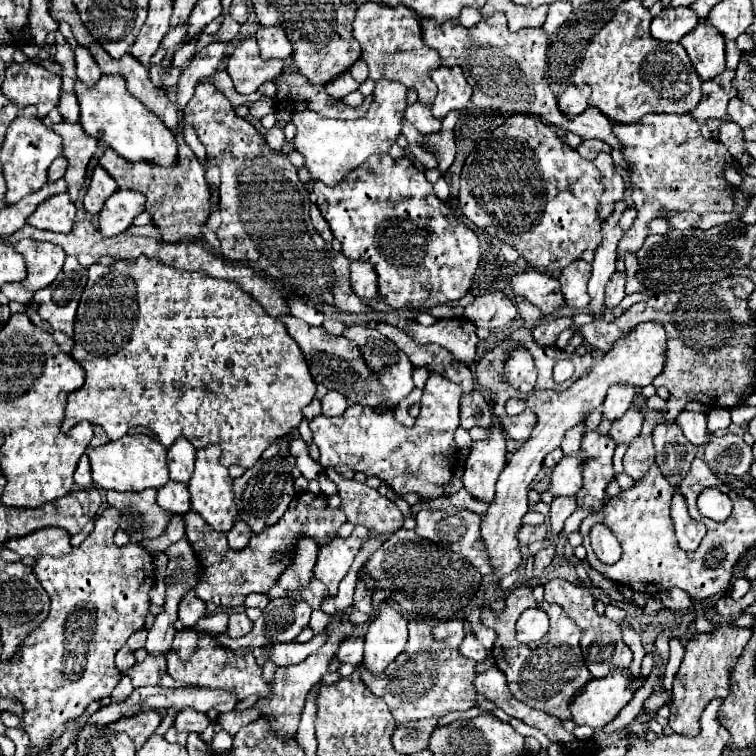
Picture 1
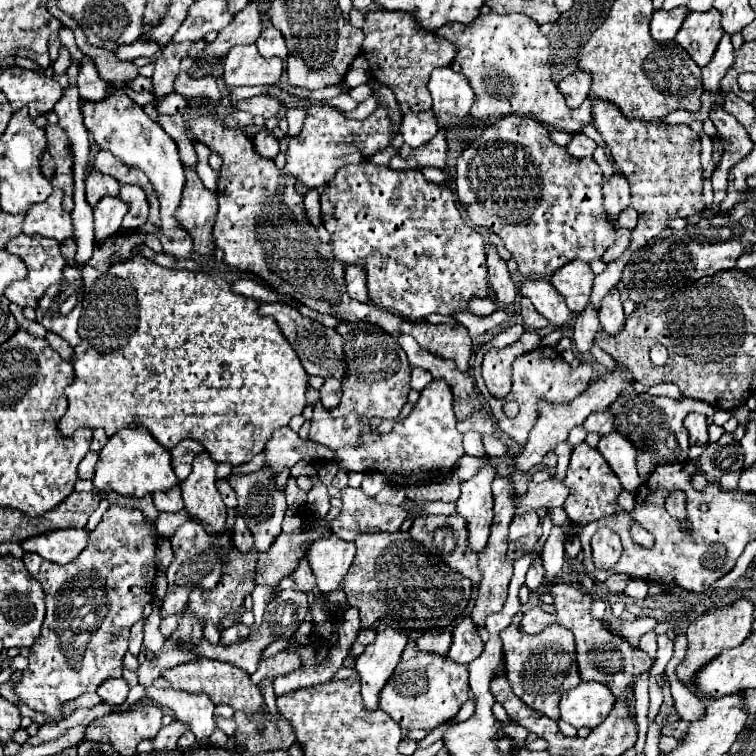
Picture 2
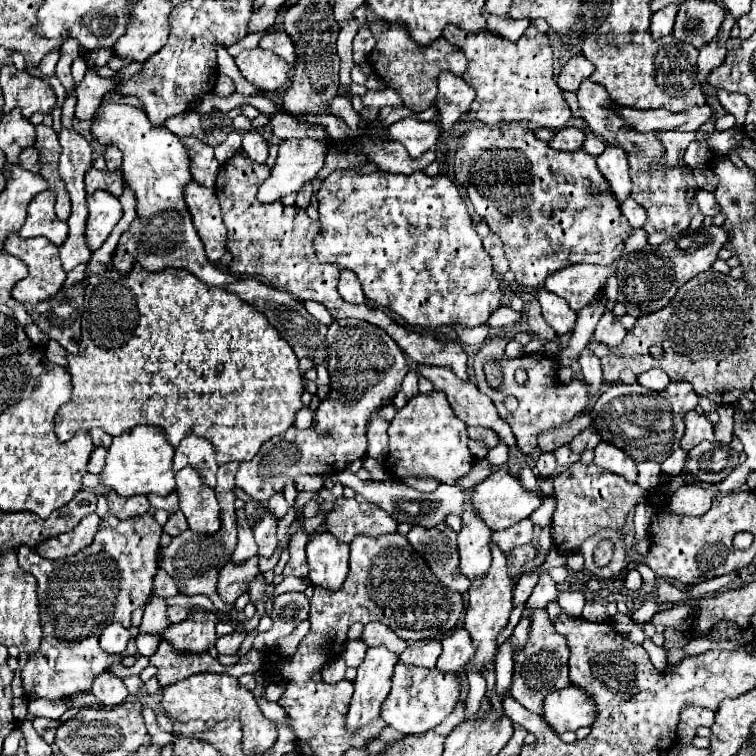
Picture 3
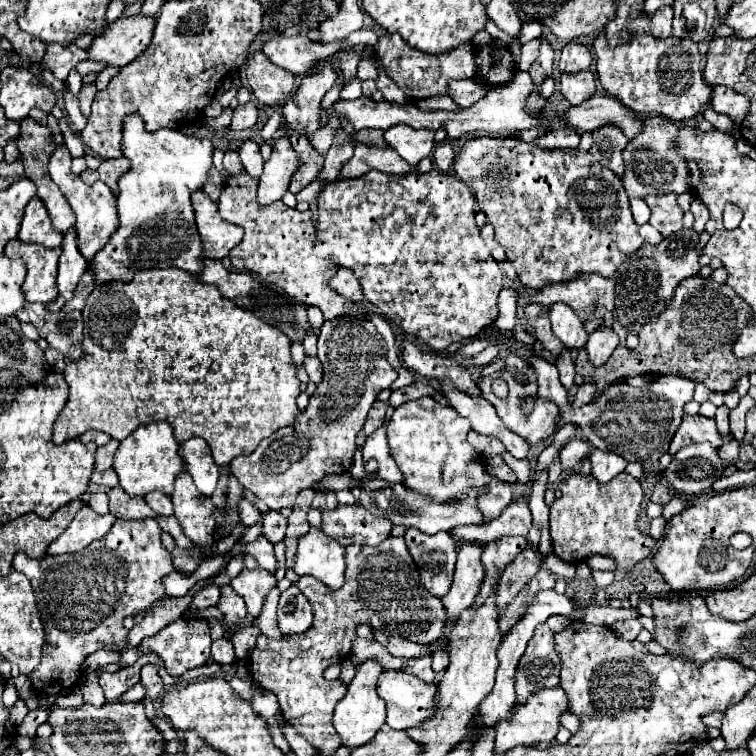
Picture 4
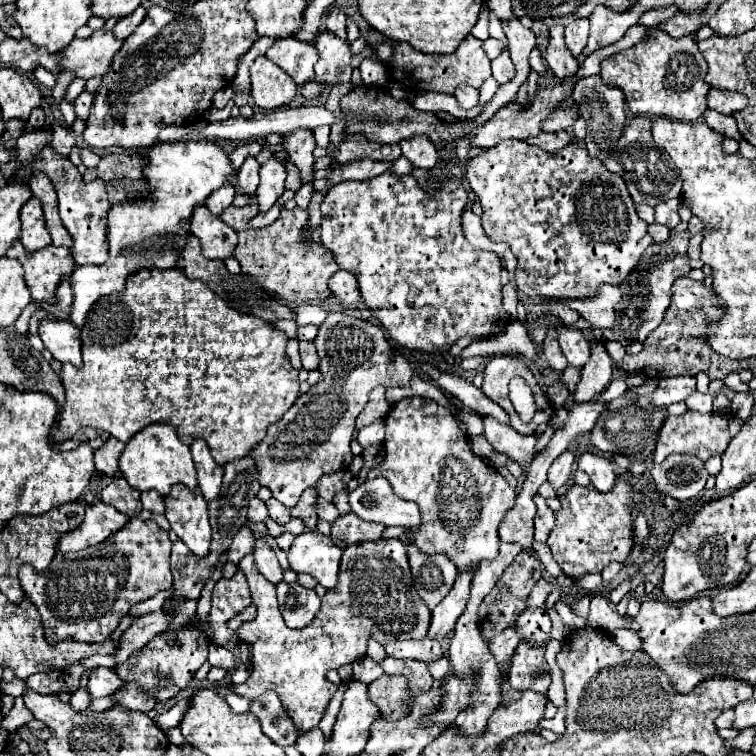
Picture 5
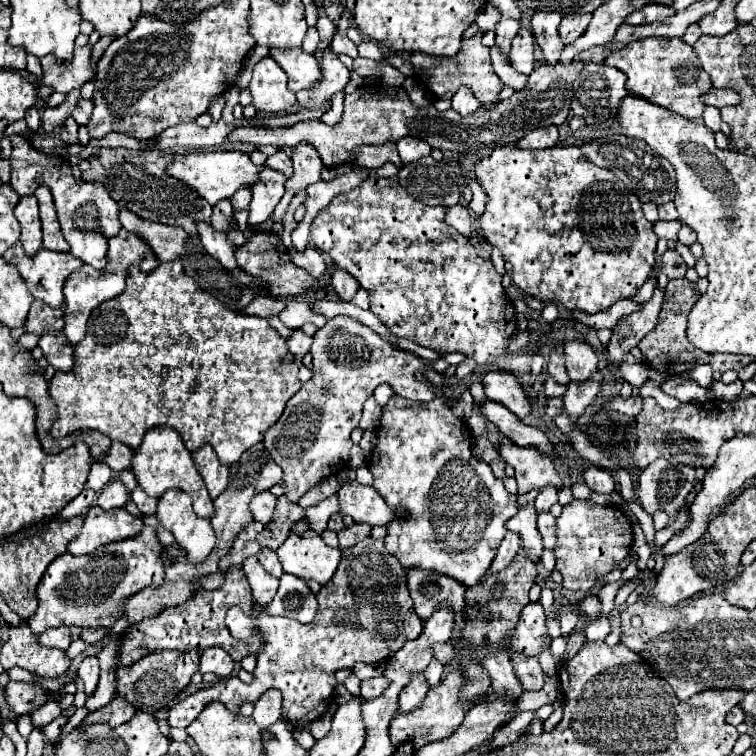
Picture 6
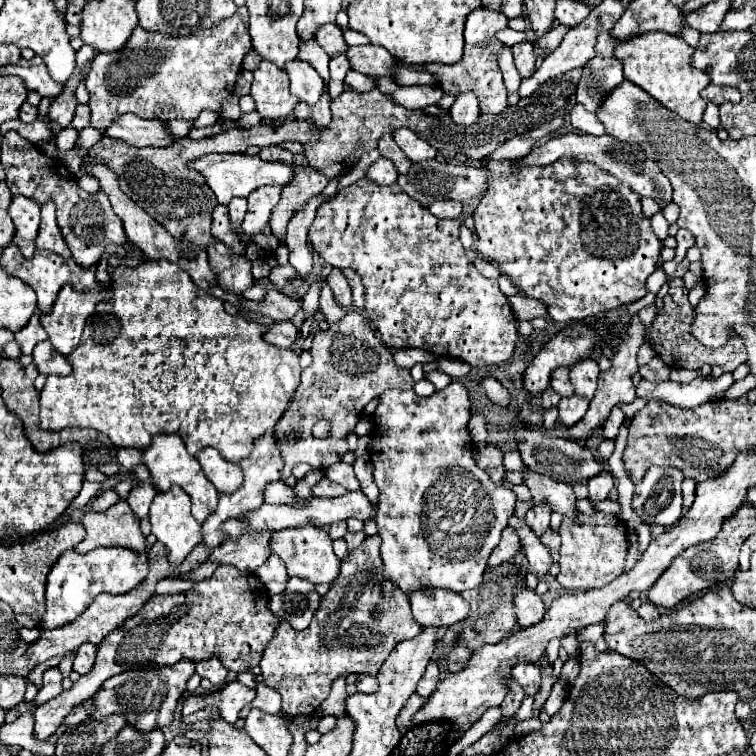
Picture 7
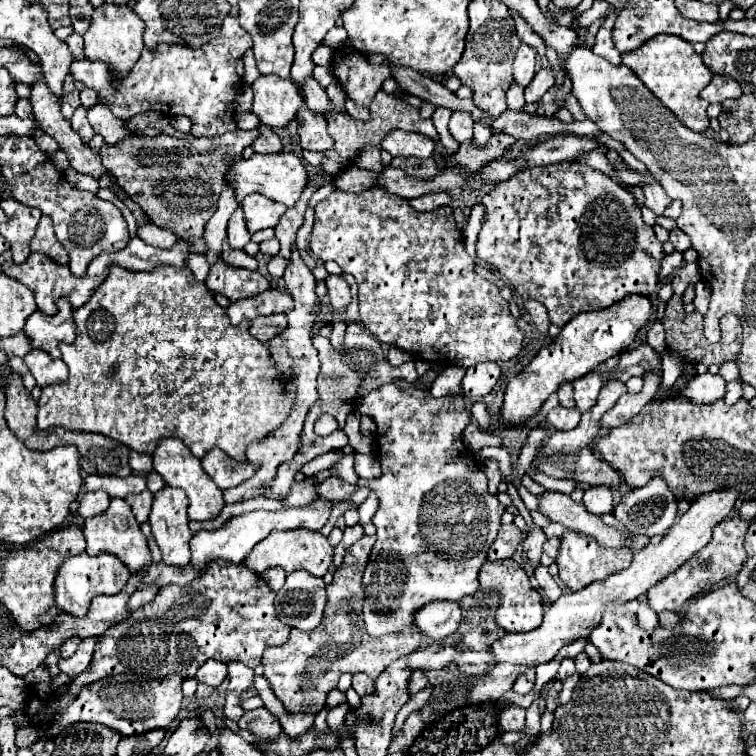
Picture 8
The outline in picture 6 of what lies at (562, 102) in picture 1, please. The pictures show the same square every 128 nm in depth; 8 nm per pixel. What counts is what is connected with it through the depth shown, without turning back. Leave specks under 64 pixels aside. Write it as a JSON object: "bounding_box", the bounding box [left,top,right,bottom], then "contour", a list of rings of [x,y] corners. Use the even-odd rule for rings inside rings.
{"bounding_box":[560,14,590,44],"contour":[[[572,14],[572,16],[564,16],[562,24],[560,24],[560,38],[564,44],[572,44],[576,38],[580,38],[584,34],[584,30],[590,24],[590,14]]]}

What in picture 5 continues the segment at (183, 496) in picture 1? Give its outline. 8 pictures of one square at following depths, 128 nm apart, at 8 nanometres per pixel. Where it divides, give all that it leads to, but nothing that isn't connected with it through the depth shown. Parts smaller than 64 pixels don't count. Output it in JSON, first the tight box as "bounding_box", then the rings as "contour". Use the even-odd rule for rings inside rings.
{"bounding_box":[142,490,164,514],"contour":[[[148,490],[142,494],[142,506],[150,510],[152,514],[164,514],[164,496],[160,496],[156,490]]]}

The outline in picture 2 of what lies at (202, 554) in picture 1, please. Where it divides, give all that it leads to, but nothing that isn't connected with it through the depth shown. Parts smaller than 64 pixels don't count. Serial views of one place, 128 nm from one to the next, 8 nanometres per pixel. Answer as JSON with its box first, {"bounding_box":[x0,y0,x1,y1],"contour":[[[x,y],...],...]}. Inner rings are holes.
{"bounding_box":[188,548,258,628],"contour":[[[232,548],[228,552],[228,558],[224,560],[224,572],[222,572],[220,584],[216,584],[214,590],[194,590],[188,600],[188,612],[192,612],[202,622],[206,622],[210,618],[220,628],[220,620],[224,616],[236,614],[240,610],[240,606],[244,604],[244,596],[252,594],[252,590],[256,588],[256,584],[254,584],[256,562],[258,562],[256,550],[250,550],[244,554],[244,552],[238,552],[236,548]]]}

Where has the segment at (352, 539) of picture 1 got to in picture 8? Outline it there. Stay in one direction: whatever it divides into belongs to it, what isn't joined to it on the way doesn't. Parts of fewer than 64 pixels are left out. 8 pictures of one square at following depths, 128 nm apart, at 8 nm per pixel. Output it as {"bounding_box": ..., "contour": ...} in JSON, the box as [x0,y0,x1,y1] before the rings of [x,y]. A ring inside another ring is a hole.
{"bounding_box":[244,528,334,578],"contour":[[[300,528],[300,530],[288,530],[288,532],[272,532],[266,540],[254,546],[252,554],[244,560],[244,564],[252,568],[252,572],[256,574],[262,574],[266,568],[280,566],[286,574],[294,570],[306,570],[312,576],[322,578],[332,566],[332,554],[334,554],[334,548],[330,546],[326,536],[322,536],[320,532],[308,532]]]}

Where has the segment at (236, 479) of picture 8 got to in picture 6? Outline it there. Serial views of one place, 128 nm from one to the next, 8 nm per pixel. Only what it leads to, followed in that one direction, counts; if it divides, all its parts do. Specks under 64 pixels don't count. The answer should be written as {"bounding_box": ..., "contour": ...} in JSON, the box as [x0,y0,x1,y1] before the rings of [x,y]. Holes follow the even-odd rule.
{"bounding_box":[192,444,228,500],"contour":[[[208,444],[200,446],[200,448],[192,454],[192,458],[194,458],[194,464],[196,464],[198,474],[202,476],[204,484],[206,484],[206,488],[208,488],[210,498],[214,500],[214,498],[216,498],[220,492],[224,492],[224,488],[228,486],[228,468],[218,462],[216,452],[214,452]]]}

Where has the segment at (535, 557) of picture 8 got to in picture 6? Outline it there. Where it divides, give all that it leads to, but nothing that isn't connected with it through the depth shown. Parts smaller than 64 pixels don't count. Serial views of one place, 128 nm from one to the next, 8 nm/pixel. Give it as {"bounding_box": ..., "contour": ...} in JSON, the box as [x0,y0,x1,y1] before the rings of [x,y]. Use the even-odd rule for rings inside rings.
{"bounding_box":[536,486,558,512],"contour":[[[544,486],[540,490],[540,494],[536,496],[536,510],[542,512],[542,510],[550,510],[552,504],[558,502],[558,488],[556,486]]]}

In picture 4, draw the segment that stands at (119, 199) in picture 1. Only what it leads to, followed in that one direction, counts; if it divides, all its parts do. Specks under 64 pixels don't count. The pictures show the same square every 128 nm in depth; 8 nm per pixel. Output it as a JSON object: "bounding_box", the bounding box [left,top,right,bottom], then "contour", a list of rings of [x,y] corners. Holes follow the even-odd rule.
{"bounding_box":[50,146,118,260],"contour":[[[58,146],[58,150],[52,154],[50,160],[50,178],[54,184],[58,184],[58,188],[62,190],[62,194],[66,196],[66,200],[70,202],[74,214],[76,214],[76,232],[78,232],[78,248],[82,252],[82,256],[86,260],[92,260],[94,254],[104,248],[104,244],[110,240],[112,232],[116,232],[118,228],[118,212],[116,212],[116,196],[114,192],[104,184],[104,182],[96,182],[92,186],[86,186],[80,176],[74,176],[70,172],[70,152],[64,146]]]}

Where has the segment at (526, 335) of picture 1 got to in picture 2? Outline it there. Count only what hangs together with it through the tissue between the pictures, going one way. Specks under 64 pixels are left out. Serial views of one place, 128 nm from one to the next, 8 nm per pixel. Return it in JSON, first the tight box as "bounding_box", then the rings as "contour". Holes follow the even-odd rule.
{"bounding_box":[474,324,594,444],"contour":[[[514,324],[510,328],[506,328],[504,332],[500,332],[494,340],[490,340],[488,344],[480,346],[476,350],[476,358],[474,358],[474,380],[480,388],[480,394],[486,398],[486,402],[490,404],[492,408],[492,414],[494,418],[498,420],[498,426],[502,432],[506,432],[512,440],[516,440],[518,444],[524,444],[524,440],[528,438],[528,432],[532,430],[532,424],[536,422],[536,404],[540,400],[548,400],[548,402],[568,402],[572,398],[576,398],[580,392],[584,392],[584,388],[588,388],[590,380],[594,378],[594,366],[590,362],[582,362],[580,366],[572,368],[556,348],[550,348],[550,346],[542,346],[542,348],[536,348],[532,352],[526,352],[522,356],[518,356],[514,362],[512,362],[512,390],[506,398],[498,400],[494,396],[490,396],[490,392],[486,390],[484,386],[484,380],[482,380],[482,374],[480,374],[480,364],[482,364],[482,358],[484,354],[490,350],[490,348],[506,348],[506,346],[512,346],[514,342],[518,342],[518,338],[522,336],[524,332],[524,326],[522,324]],[[506,400],[516,400],[520,404],[520,414],[516,418],[506,418],[504,412],[502,412],[502,406]]]}

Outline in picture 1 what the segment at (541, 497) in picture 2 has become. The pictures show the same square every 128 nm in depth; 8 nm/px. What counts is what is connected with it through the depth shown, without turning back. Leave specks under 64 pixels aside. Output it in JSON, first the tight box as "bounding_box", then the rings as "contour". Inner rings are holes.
{"bounding_box":[552,450,586,496],"contour":[[[580,450],[572,456],[564,456],[552,468],[552,496],[574,496],[582,488],[582,466],[586,460],[586,454]]]}

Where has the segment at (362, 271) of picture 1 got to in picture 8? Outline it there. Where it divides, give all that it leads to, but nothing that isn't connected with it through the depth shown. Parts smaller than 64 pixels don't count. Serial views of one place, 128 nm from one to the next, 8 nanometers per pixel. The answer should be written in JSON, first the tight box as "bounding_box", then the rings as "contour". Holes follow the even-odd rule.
{"bounding_box":[326,274,350,312],"contour":[[[330,274],[326,278],[326,286],[328,286],[328,300],[332,304],[334,310],[344,312],[346,306],[350,304],[350,286],[342,276],[334,276]]]}

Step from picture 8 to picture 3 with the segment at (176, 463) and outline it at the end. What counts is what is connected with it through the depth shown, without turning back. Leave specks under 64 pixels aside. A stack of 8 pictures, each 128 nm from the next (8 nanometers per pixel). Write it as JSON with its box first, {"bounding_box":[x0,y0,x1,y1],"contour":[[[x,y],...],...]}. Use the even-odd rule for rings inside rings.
{"bounding_box":[100,426,176,498],"contour":[[[134,426],[128,432],[116,436],[108,448],[106,466],[100,474],[102,486],[118,492],[124,498],[136,494],[170,494],[176,490],[172,470],[174,448],[164,440],[164,432],[152,426]]]}

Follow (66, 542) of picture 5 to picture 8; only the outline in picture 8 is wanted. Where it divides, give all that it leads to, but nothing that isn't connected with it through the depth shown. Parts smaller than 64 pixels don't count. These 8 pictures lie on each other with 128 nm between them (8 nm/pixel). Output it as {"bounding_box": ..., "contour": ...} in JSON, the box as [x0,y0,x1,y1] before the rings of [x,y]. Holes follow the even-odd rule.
{"bounding_box":[84,498,152,574],"contour":[[[112,498],[112,504],[108,506],[106,512],[84,520],[84,536],[86,536],[86,554],[88,556],[96,556],[100,552],[110,552],[110,554],[118,556],[130,568],[132,574],[138,572],[146,562],[152,560],[146,536],[142,534],[140,524],[136,522],[130,506],[122,498]]]}

